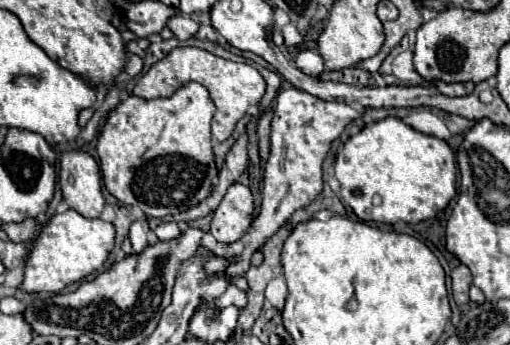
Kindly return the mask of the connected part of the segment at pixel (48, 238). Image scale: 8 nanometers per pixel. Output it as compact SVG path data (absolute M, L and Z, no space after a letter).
M75 210L55 214L35 240L31 258L25 264L25 292L61 292L65 286L101 270L115 246L115 226L101 218L85 218Z

